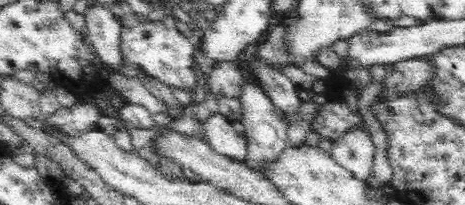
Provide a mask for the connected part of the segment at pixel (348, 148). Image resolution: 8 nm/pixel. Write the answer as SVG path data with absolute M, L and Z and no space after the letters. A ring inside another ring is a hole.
M364 130L349 132L333 145L330 155L337 164L354 173L359 180L372 176L375 146Z

